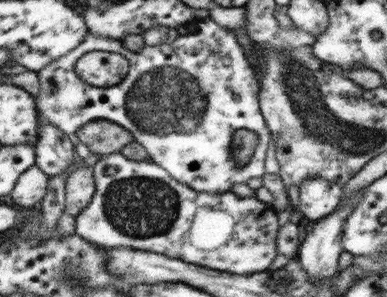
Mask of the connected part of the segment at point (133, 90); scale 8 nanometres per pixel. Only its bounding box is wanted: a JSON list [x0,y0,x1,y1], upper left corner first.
[35,17,271,193]

